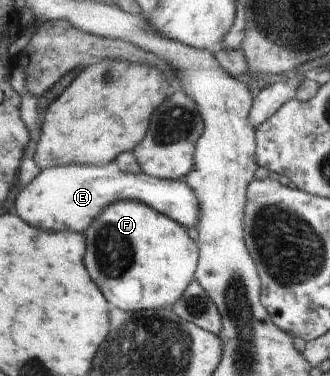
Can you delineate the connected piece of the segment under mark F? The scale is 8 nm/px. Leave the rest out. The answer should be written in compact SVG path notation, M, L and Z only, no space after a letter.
M117 200L109 204L107 209L101 212L90 225L89 233L85 233L85 237L89 237L89 253L85 253L85 265L89 265L89 273L93 273L93 281L97 281L97 285L101 285L101 289L105 289L105 297L109 297L109 303L113 307L119 307L125 311L163 309L163 307L175 303L187 291L188 285L192 283L193 273L196 273L195 267L199 267L197 265L197 243L187 234L187 229L179 222L173 221L169 216L137 200Z

